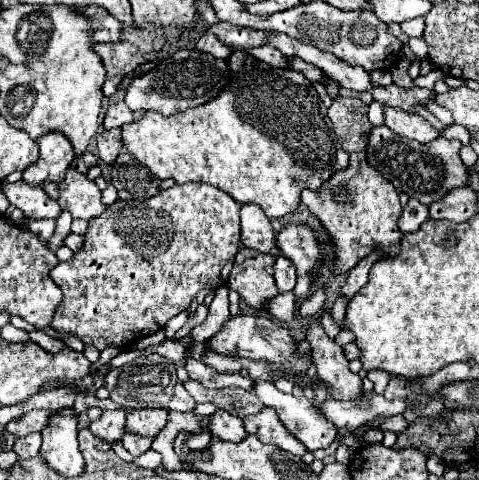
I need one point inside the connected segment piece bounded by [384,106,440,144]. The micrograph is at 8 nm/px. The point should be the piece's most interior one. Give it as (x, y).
(412, 126)

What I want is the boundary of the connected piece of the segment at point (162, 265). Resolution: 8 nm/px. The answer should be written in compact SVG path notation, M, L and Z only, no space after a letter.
M174 184L150 200L116 200L106 212L88 222L84 244L68 262L52 268L50 278L62 288L64 298L52 318L56 332L72 332L84 344L104 350L108 346L130 346L186 310L200 290L216 290L222 284L222 268L238 252L240 204L220 188L208 184Z

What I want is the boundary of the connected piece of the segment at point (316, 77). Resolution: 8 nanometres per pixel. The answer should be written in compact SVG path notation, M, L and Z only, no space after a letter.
M290 58L290 68L296 68L296 70L300 70L300 72L308 74L308 78L310 78L312 82L322 82L324 78L328 78L328 76L324 74L324 70L320 70L320 68L314 66L314 64L308 64L308 62L300 60L300 58Z

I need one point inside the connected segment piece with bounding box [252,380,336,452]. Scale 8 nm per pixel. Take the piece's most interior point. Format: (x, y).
(299, 415)

